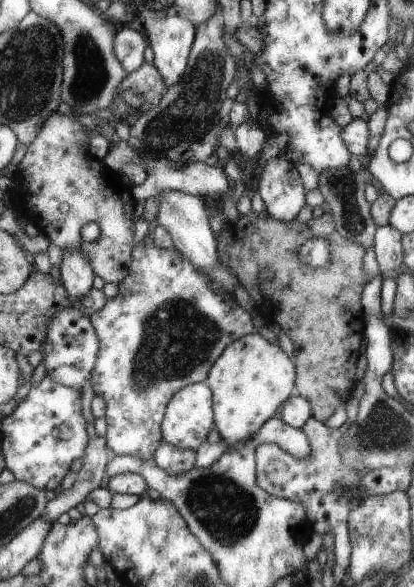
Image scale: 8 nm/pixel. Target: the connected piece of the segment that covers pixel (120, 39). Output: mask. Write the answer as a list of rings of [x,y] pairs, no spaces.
[[[120,25],[116,35],[116,56],[128,73],[139,69],[145,63],[143,53],[147,49],[147,41],[137,30]]]

